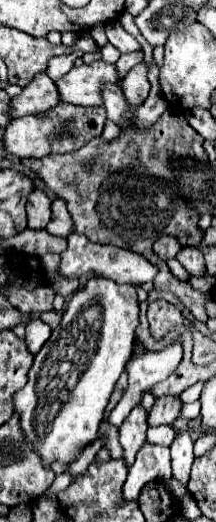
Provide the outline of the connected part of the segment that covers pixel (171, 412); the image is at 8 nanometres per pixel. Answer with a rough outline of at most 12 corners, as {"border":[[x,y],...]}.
{"border":[[177,396],[157,398],[149,424],[171,424],[181,414]]}

